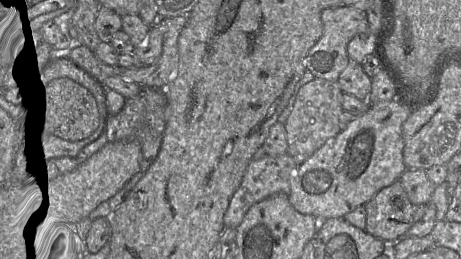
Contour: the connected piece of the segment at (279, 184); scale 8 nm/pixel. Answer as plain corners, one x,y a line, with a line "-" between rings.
288,154
276,157
266,155
260,160
251,160
241,184
233,194
224,214
224,227
237,229
249,208
268,197
276,194
287,194
289,197
291,176
295,173
298,166
295,160

